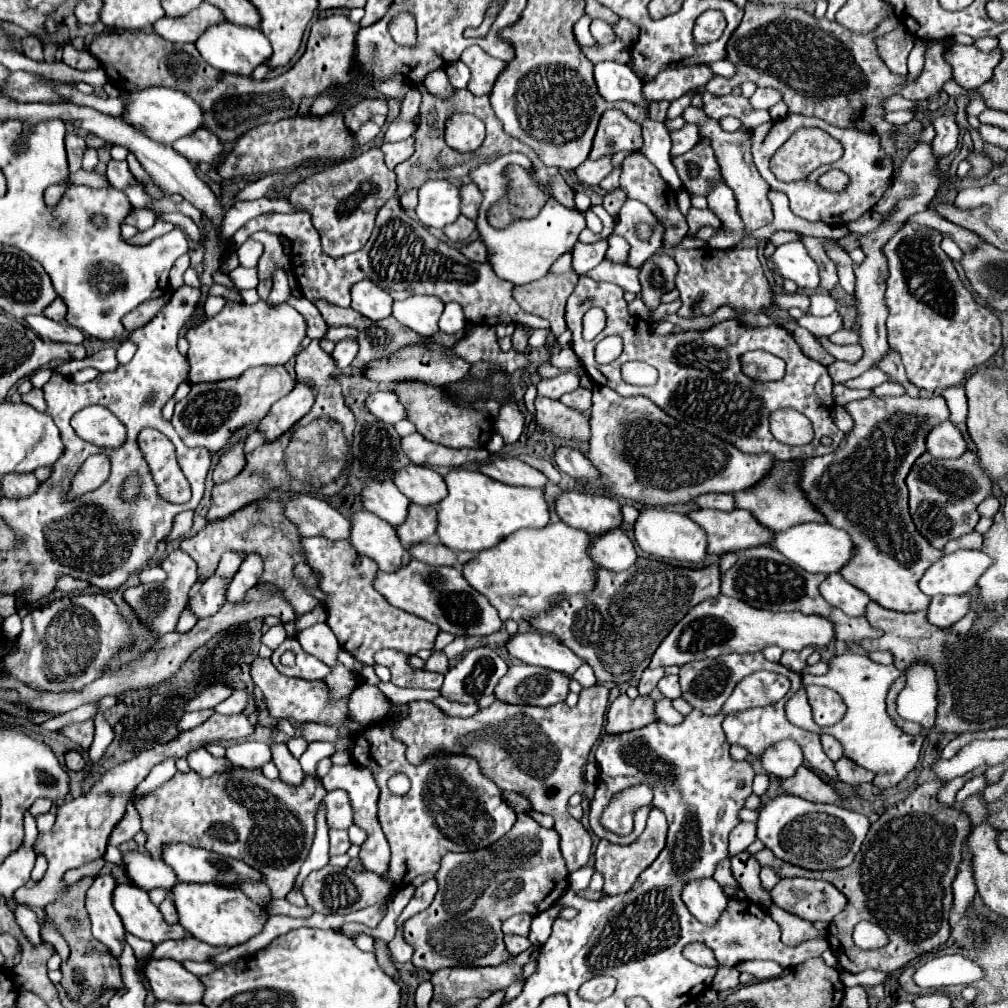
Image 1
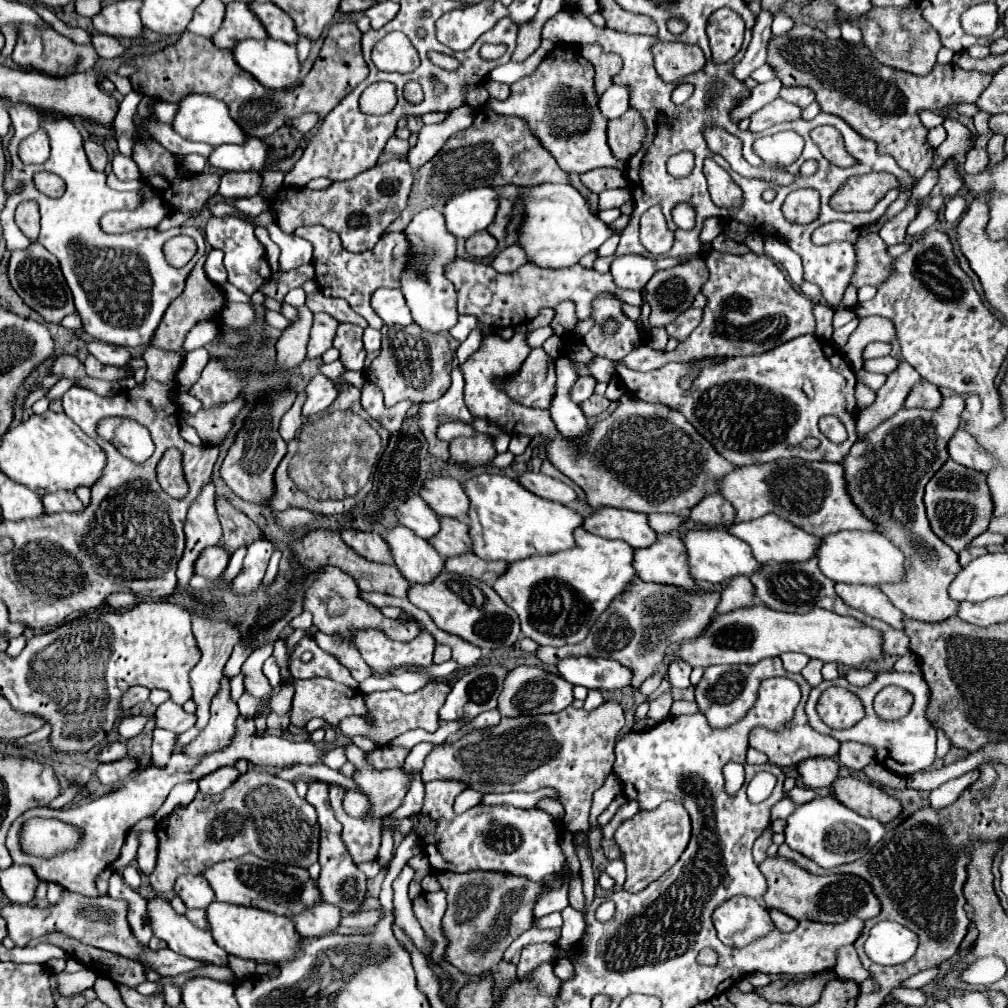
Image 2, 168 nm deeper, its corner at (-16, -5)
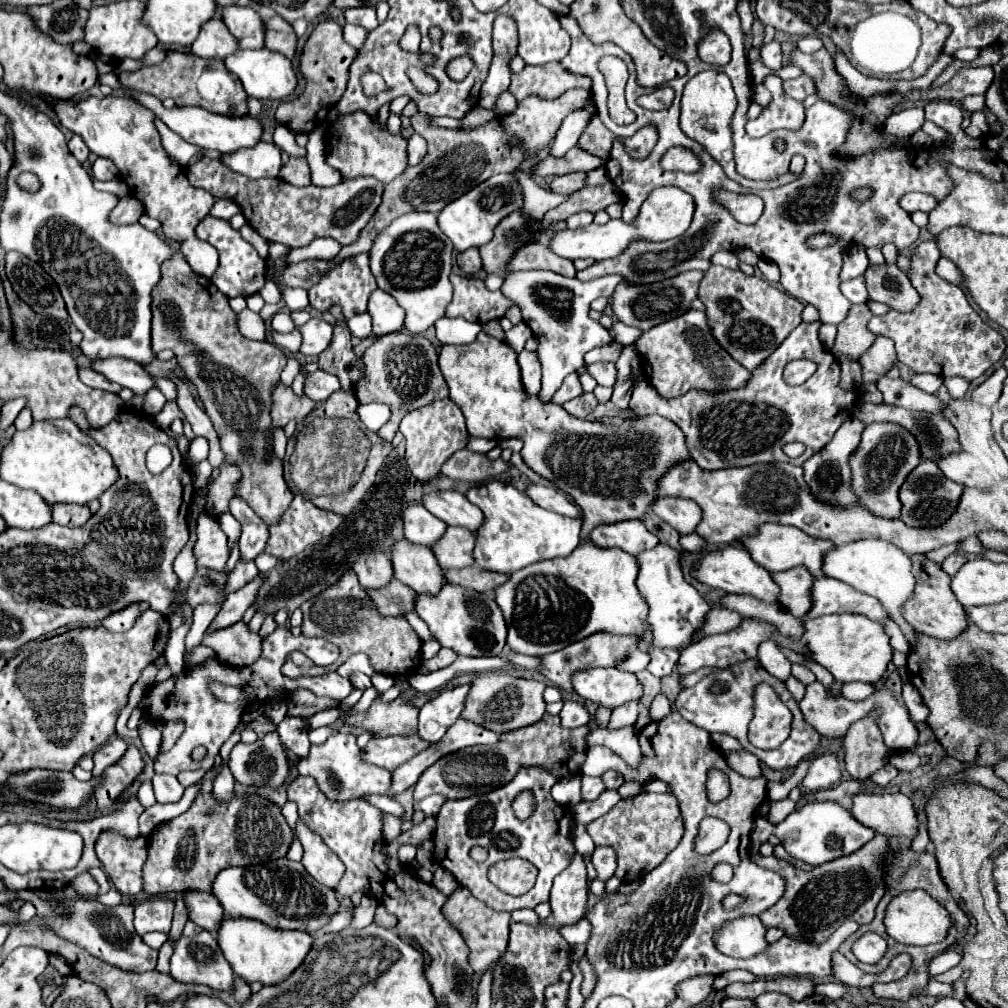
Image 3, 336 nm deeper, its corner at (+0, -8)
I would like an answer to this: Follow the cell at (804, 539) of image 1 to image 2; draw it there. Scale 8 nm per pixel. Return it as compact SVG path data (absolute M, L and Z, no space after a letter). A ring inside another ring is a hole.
M836 532L824 536L824 542L818 552L820 570L834 582L846 584L866 584L882 586L900 582L906 574L904 554L880 532Z

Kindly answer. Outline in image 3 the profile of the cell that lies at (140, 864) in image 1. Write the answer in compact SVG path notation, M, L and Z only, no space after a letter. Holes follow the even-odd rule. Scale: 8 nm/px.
M184 891L184 899L186 899L186 909L188 909L190 921L194 921L202 929L214 933L224 917L224 911L222 911L220 903L216 901L216 897L212 893L204 893L204 891Z

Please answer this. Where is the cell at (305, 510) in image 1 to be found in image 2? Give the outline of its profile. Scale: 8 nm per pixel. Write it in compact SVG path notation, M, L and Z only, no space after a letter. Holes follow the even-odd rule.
M342 530L342 540L352 546L362 558L370 562L380 562L380 564L394 564L390 546L380 534L370 534L370 532L356 532L356 530Z

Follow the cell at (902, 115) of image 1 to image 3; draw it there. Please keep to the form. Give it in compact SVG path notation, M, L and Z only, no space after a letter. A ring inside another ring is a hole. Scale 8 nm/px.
M906 107L898 113L892 113L884 125L884 129L896 137L910 137L916 133L924 123L924 109L922 107Z

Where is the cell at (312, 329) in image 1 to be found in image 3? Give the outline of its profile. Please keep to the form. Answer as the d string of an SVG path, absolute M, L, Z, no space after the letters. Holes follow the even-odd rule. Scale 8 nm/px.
M334 325L330 345L320 353L318 365L320 369L336 375L342 383L342 389L352 389L354 383L362 377L362 367L358 365L358 357L354 355L350 343L350 331L342 325Z

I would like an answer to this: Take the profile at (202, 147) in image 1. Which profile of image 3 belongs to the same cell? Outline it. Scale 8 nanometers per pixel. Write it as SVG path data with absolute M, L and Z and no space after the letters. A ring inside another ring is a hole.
M264 141L248 149L238 149L236 153L222 155L220 161L232 171L246 175L250 179L278 177L278 171L282 165L280 149L274 143L264 143Z

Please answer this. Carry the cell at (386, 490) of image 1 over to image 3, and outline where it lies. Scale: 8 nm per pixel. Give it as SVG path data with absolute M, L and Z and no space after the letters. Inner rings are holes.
M414 503L402 511L402 521L404 521L404 537L410 543L420 543L420 545L428 545L428 547L434 545L448 527L444 521L430 515L418 503Z

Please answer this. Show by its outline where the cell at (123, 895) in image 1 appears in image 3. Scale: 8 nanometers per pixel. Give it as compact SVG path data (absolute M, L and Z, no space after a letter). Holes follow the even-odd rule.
M202 931L202 933L192 935L192 937L182 935L182 937L174 939L172 943L174 943L174 953L170 957L170 975L176 981L202 983L202 985L208 985L210 989L216 989L216 991L226 991L232 987L234 971L228 965L228 961L224 959L224 955L216 943L216 937L212 933Z

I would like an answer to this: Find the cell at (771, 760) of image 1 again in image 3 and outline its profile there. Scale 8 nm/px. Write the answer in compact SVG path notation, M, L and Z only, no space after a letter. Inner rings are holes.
M822 755L812 761L808 767L808 773L802 781L802 787L806 791L818 791L818 789L828 789L832 787L838 779L842 777L840 763L834 755Z

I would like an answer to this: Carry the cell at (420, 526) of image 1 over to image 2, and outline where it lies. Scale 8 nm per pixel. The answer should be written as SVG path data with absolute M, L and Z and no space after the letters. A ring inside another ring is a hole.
M440 518L440 534L430 538L430 544L442 554L442 558L456 558L472 550L472 538L468 534L470 526L464 520Z

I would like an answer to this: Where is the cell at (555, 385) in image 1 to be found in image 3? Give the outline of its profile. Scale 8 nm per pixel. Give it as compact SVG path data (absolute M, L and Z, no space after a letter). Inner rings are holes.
M570 373L564 379L562 387L556 391L556 395L552 397L552 401L558 403L558 405L562 405L562 403L566 403L566 401L570 401L570 399L574 399L578 395L582 395L582 387L580 387L580 381L578 381L578 375L576 373Z

